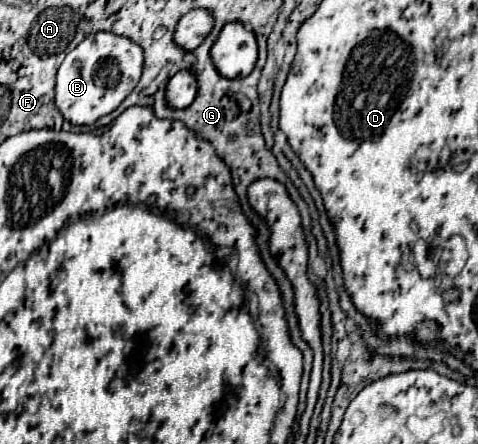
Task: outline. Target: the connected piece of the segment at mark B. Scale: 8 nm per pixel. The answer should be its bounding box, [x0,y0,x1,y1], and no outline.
[55,32,143,124]

